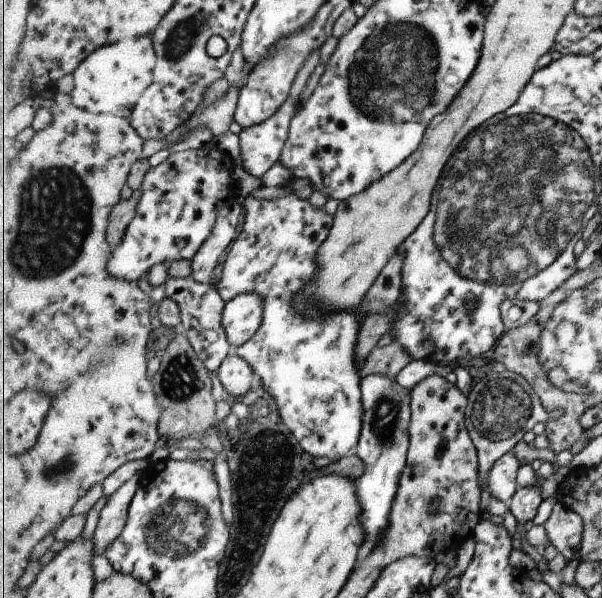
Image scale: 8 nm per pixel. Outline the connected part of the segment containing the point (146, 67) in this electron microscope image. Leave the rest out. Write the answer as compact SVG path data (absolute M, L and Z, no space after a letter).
M152 34L101 46L74 73L74 87L70 94L75 106L87 110L96 118L100 118L103 113L112 113L130 119L149 86L153 85L156 61Z

